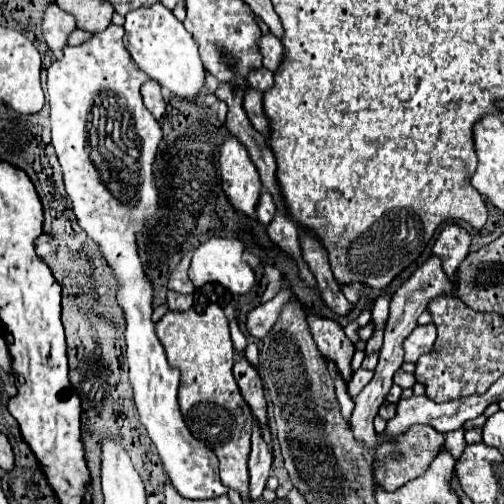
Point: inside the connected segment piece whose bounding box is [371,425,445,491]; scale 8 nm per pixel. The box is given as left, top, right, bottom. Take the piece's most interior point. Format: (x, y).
(420, 444)

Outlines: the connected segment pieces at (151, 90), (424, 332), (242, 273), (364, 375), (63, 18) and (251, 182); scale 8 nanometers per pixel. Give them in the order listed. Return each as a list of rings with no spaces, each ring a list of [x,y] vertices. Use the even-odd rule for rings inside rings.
[[[147,81],[141,85],[141,95],[143,95],[143,103],[145,107],[153,113],[153,117],[157,121],[161,121],[165,117],[165,101],[161,97],[161,87],[157,81]]]
[[[421,325],[415,327],[412,333],[403,341],[404,361],[411,361],[417,363],[417,359],[423,353],[429,353],[435,341],[435,325]]]
[[[213,237],[209,241],[205,241],[203,245],[199,245],[193,251],[191,257],[191,267],[189,267],[189,277],[191,283],[195,287],[201,287],[205,283],[219,283],[223,287],[227,287],[231,293],[241,295],[241,293],[249,293],[251,287],[255,285],[255,273],[253,269],[243,261],[243,243],[239,239],[225,239],[225,237]]]
[[[363,367],[357,369],[355,375],[353,375],[353,379],[349,381],[349,395],[355,397],[371,379],[373,379],[373,371],[367,371],[367,369],[363,369]]]
[[[51,3],[45,9],[43,21],[41,21],[41,31],[43,31],[47,45],[53,51],[61,51],[67,45],[67,37],[73,29],[77,29],[77,25],[75,25],[75,19],[69,13],[61,11],[55,3]]]
[[[229,137],[221,147],[221,187],[227,195],[229,205],[247,219],[257,219],[255,207],[261,197],[261,181],[259,173],[249,159],[247,149],[237,141],[237,137]]]

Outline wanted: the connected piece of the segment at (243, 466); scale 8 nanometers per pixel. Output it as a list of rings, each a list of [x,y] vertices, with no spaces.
[[[219,305],[199,315],[195,309],[189,311],[167,311],[155,325],[157,337],[165,347],[167,361],[171,367],[181,371],[179,405],[185,423],[193,437],[203,441],[219,457],[219,475],[223,485],[239,491],[241,499],[249,499],[249,439],[253,427],[253,415],[245,405],[239,387],[233,379],[233,343],[229,337],[229,323]]]

